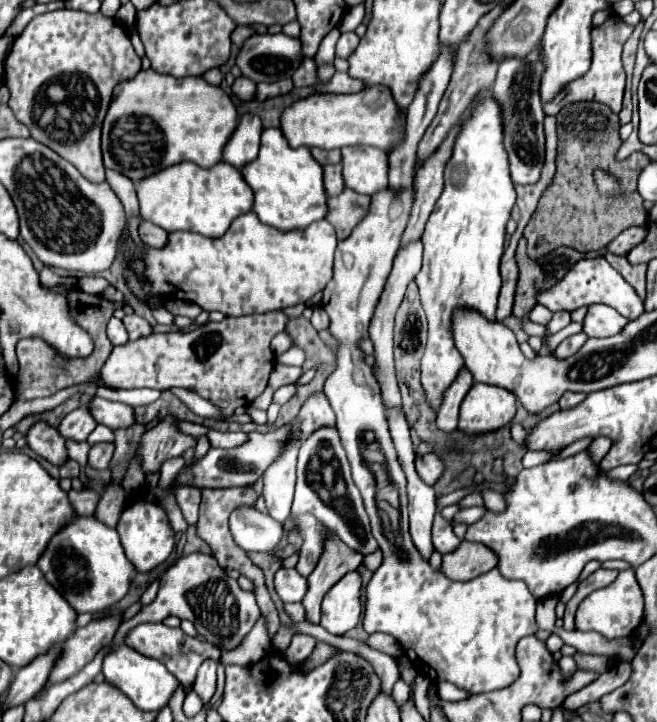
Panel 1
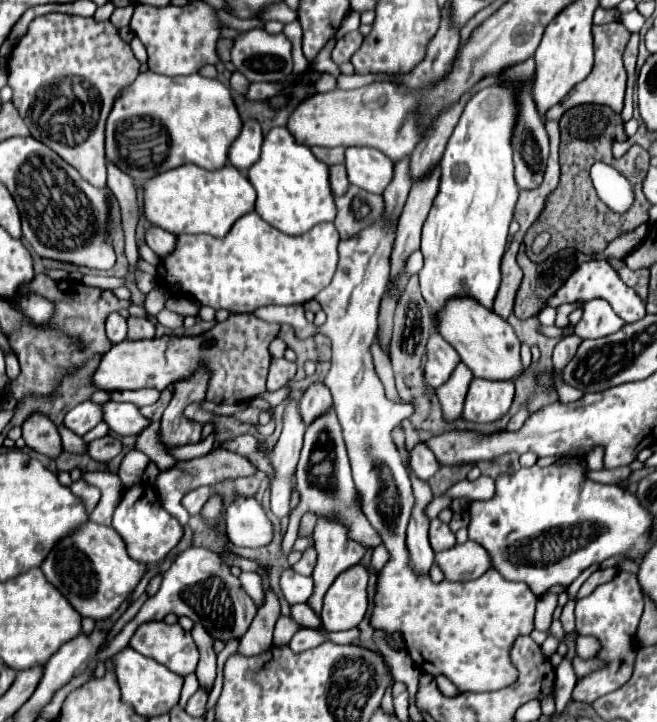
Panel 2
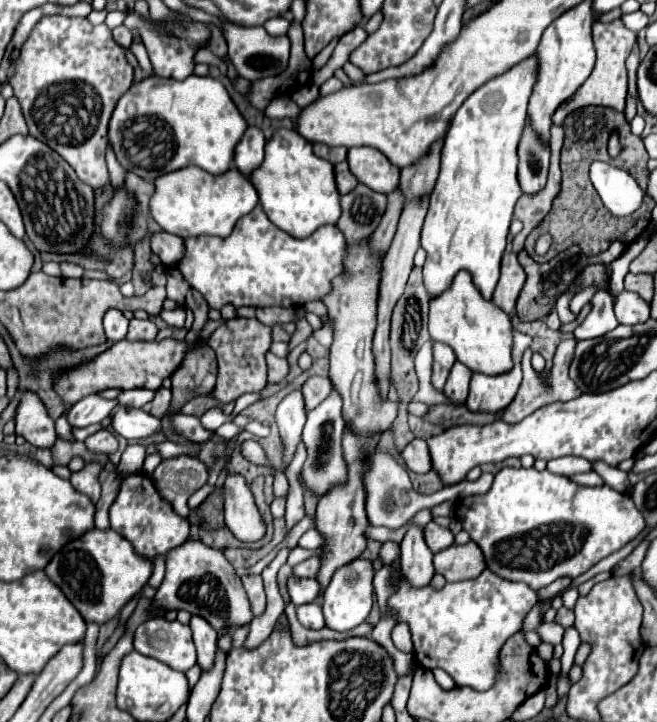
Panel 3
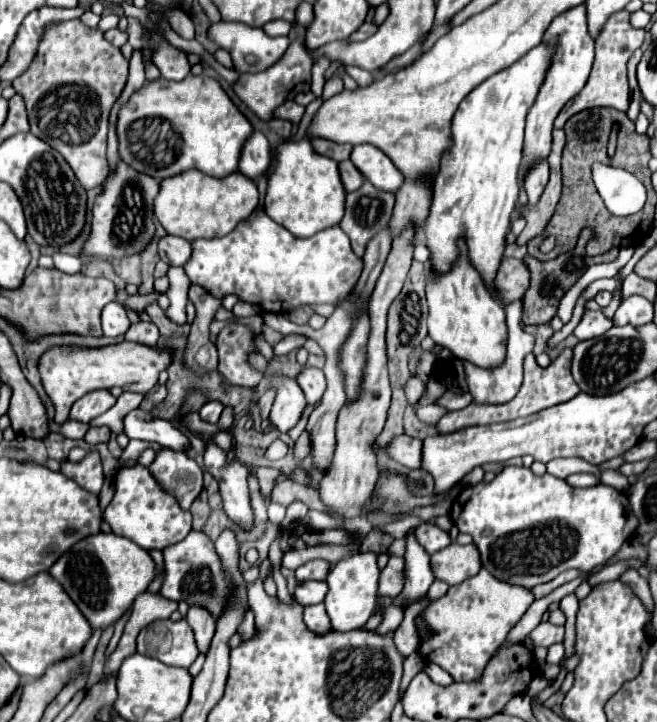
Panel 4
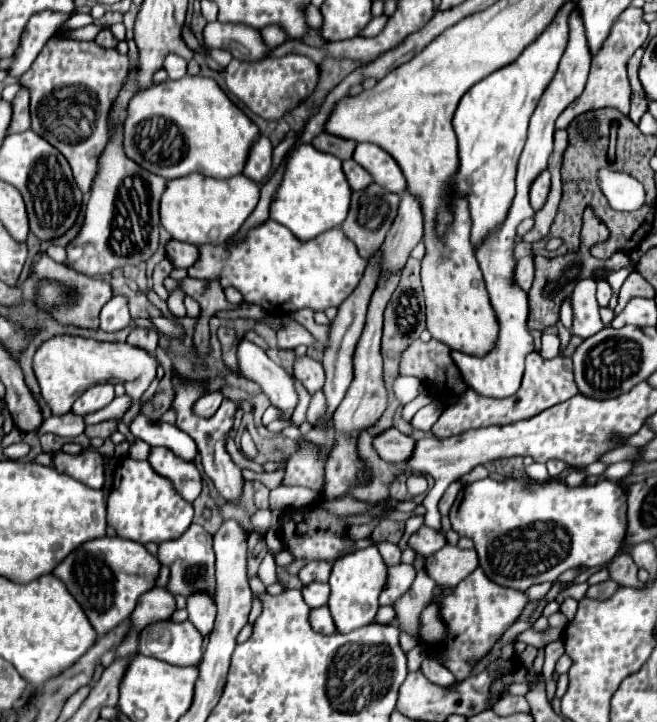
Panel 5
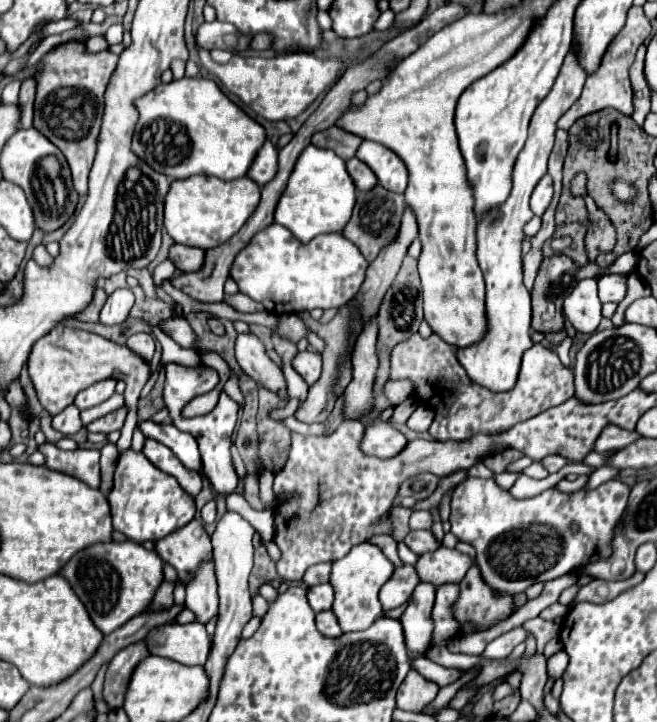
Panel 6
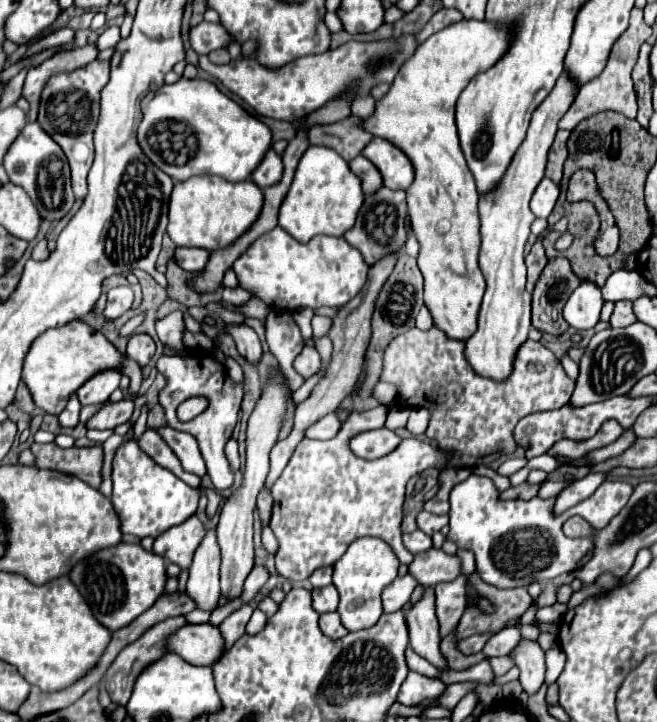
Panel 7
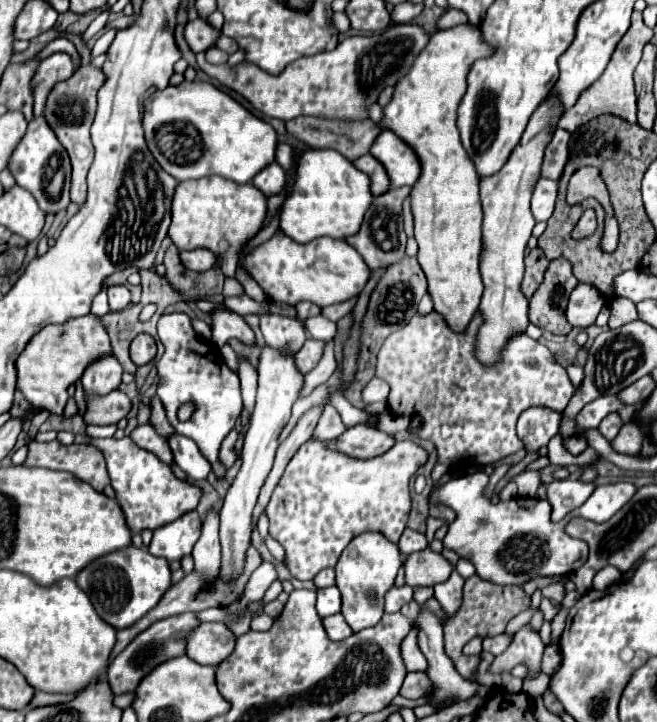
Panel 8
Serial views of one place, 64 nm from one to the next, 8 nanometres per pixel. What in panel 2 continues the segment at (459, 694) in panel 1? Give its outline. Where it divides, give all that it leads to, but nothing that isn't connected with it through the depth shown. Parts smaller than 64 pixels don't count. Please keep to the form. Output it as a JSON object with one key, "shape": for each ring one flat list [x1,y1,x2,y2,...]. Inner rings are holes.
{"shape":[[438,676,436,682,438,682,438,690,440,690,444,696,458,696,458,694,460,694,460,690,458,690,446,676]]}

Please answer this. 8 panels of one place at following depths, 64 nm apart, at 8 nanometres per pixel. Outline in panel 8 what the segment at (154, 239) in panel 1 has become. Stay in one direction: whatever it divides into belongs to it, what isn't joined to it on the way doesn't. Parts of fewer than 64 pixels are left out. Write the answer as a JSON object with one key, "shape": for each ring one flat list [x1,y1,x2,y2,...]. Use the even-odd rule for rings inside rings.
{"shape":[[180,250,180,262,188,270,204,272,214,266,214,254,210,250]]}

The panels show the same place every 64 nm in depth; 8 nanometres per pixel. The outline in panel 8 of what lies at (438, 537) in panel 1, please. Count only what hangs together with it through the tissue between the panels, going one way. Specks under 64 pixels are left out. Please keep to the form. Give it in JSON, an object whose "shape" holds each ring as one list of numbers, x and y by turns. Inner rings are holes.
{"shape":[[406,528,404,534,402,534,402,538,400,538,400,542,398,542,398,548,400,548,400,552,404,556,408,556,412,552,420,552,420,550,428,548,428,540,426,540,426,536,422,532]]}

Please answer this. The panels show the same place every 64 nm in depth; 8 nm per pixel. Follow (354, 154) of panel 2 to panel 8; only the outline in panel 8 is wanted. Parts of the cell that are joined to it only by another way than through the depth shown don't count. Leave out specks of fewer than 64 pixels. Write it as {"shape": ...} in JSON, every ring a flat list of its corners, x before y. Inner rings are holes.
{"shape":[[390,130,378,134,376,142,370,148,370,154,378,158,380,164,384,164,392,188,414,186,420,176,420,162,416,154,406,148,406,144]]}

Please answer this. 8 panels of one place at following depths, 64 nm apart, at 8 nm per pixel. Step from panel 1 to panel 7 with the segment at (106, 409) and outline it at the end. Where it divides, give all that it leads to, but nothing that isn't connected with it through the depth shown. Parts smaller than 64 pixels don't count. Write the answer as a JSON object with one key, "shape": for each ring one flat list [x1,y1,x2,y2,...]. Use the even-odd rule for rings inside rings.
{"shape":[[170,426,156,428,156,432,176,452,176,456,182,462,182,468,186,472,192,472,192,474,198,474,198,476,204,476,206,474,206,464,204,464,204,460,200,456,198,442,194,440,194,436,190,436,186,432,178,432,178,430,170,428]]}

